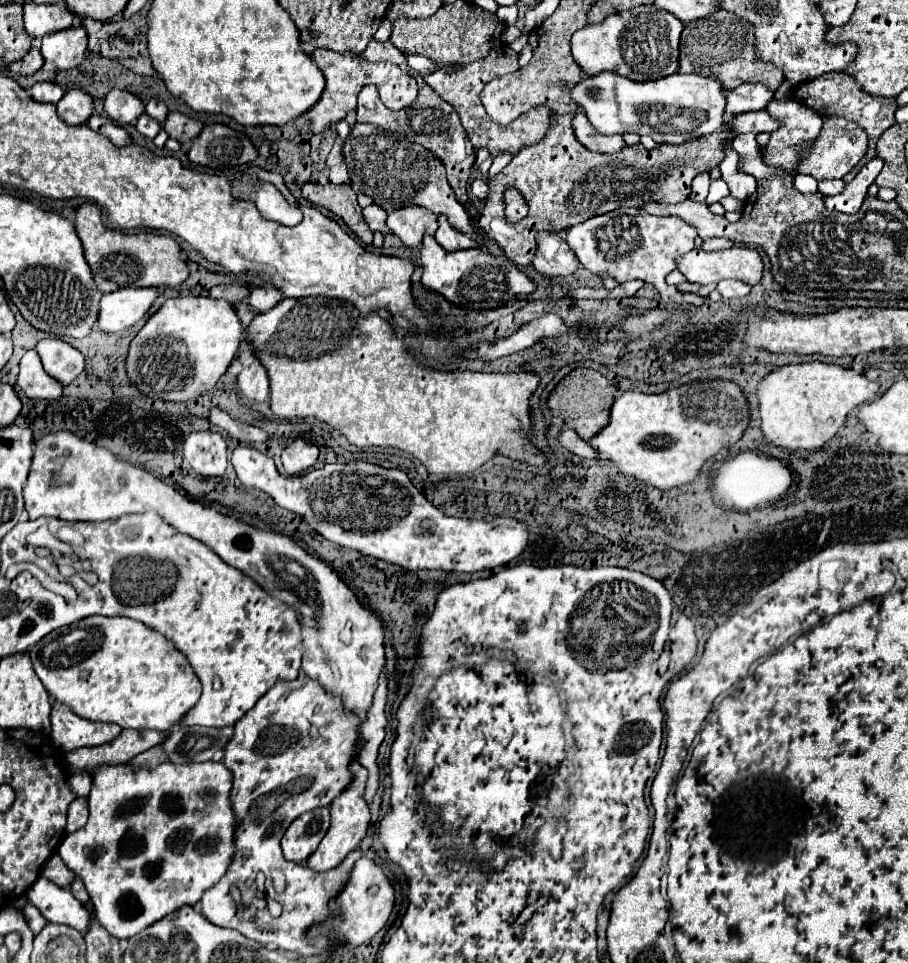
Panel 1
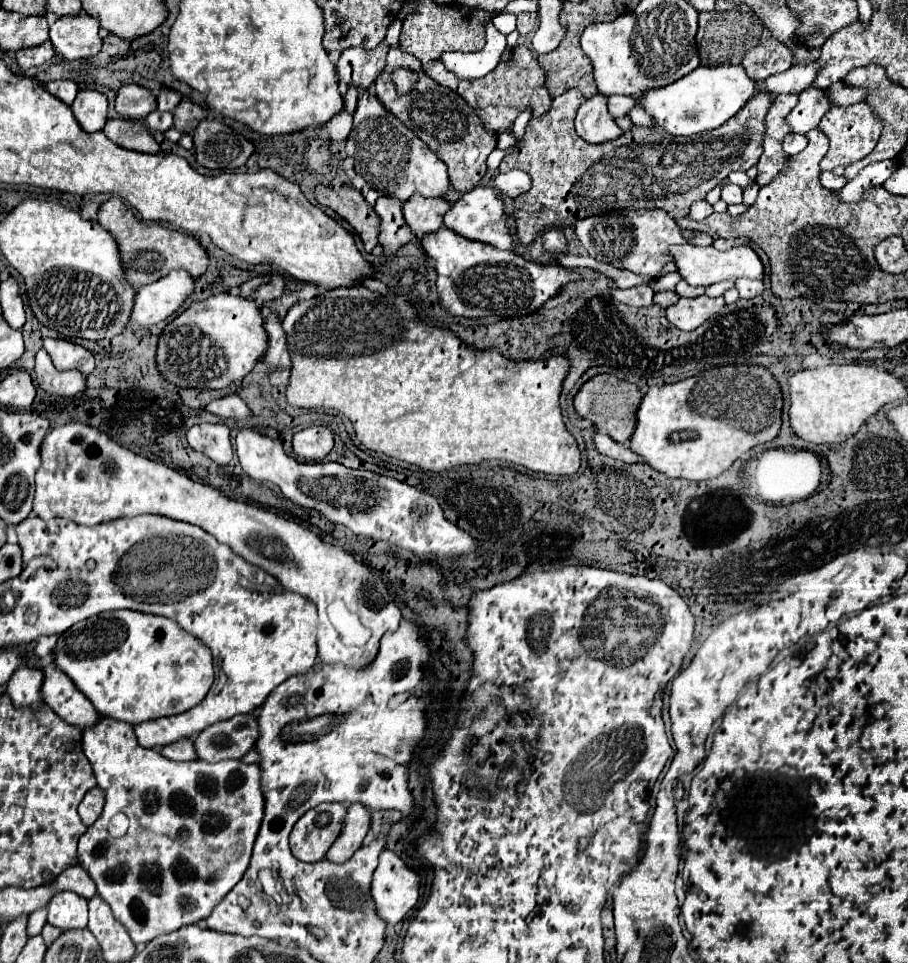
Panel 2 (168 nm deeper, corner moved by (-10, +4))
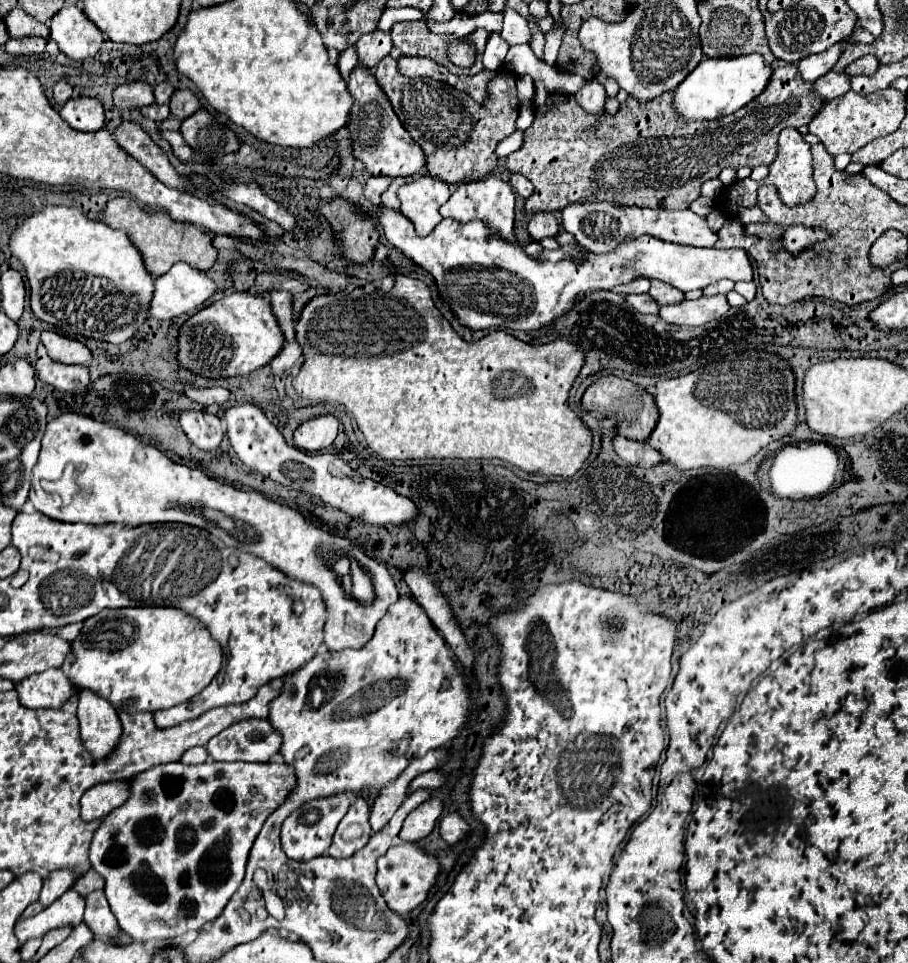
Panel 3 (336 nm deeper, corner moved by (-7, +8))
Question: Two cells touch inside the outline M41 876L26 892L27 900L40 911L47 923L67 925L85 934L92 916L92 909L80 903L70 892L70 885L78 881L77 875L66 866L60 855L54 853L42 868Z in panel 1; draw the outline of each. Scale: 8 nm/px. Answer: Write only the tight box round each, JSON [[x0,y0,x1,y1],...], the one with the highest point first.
[[41,853,78,888],[26,878,92,934]]

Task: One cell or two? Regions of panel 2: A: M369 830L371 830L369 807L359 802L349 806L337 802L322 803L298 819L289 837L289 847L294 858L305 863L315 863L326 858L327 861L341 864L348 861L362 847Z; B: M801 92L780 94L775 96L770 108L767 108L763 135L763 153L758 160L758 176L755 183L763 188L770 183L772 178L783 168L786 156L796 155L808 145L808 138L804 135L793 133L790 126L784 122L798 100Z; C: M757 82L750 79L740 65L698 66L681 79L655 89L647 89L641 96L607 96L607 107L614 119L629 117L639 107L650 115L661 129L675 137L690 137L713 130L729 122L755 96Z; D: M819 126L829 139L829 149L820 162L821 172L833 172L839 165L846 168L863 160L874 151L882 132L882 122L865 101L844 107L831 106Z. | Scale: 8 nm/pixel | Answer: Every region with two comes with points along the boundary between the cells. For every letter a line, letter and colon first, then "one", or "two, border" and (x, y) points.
A: two, border (347, 806), (339, 834), (325, 852), (325, 857)
B: two, border (793, 133), (786, 135), (782, 139), (782, 149), (787, 155)
C: one
D: one

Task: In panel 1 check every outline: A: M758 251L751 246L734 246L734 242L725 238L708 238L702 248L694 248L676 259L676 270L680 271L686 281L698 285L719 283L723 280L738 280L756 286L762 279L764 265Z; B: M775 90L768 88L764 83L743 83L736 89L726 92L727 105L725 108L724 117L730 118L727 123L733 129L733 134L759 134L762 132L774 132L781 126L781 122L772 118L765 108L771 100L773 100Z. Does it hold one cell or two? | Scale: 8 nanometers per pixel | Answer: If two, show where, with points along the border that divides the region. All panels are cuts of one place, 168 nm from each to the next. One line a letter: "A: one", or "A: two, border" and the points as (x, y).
A: two, border (733, 246), (713, 251), (701, 249)
B: two, border (764, 109), (740, 112), (729, 117)

